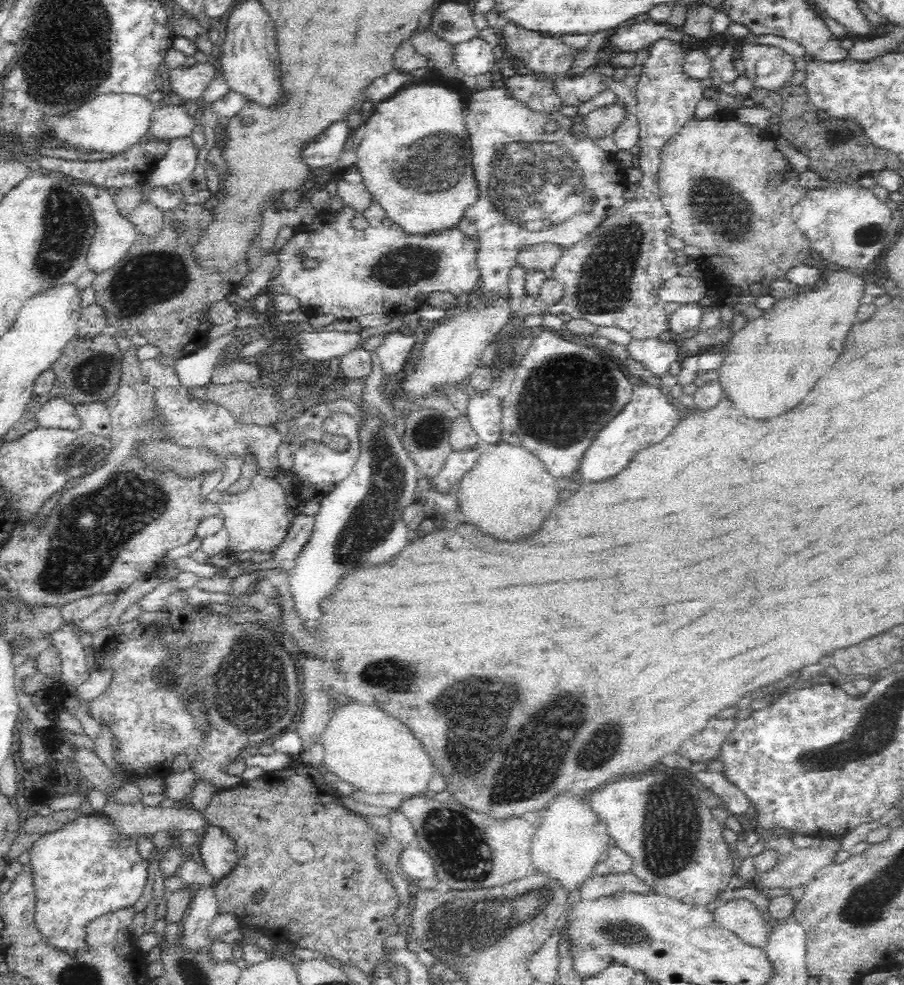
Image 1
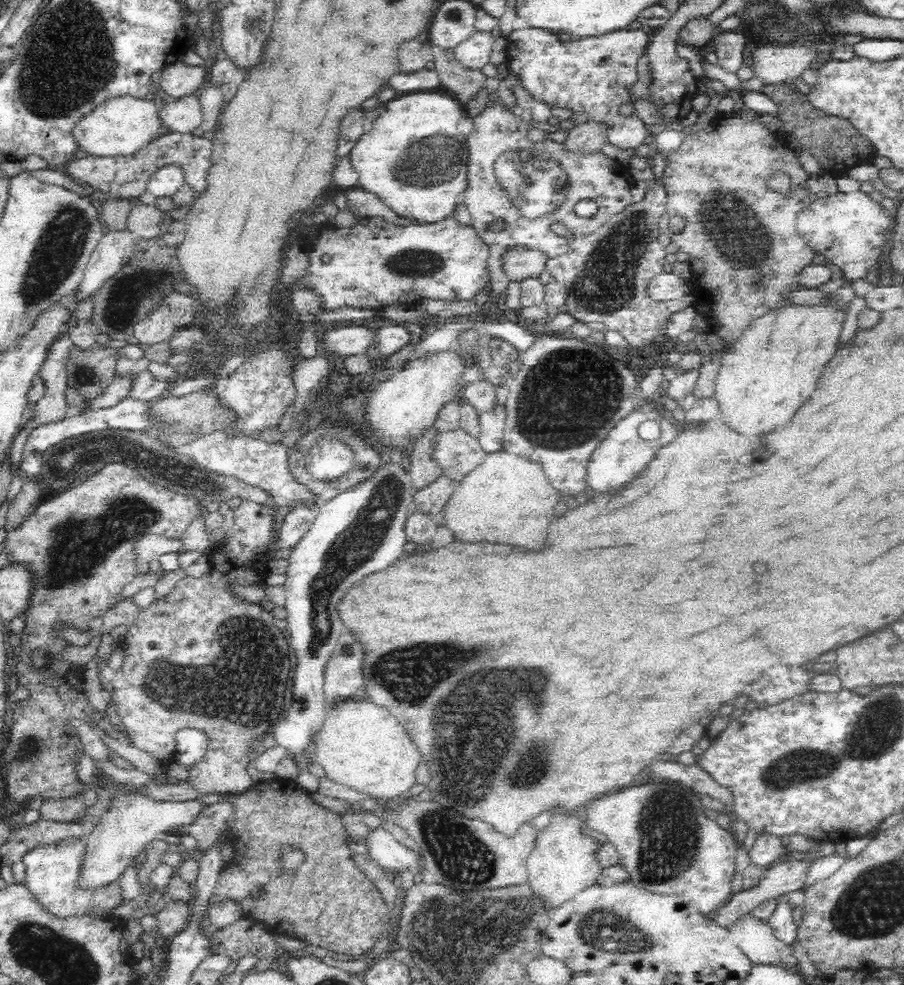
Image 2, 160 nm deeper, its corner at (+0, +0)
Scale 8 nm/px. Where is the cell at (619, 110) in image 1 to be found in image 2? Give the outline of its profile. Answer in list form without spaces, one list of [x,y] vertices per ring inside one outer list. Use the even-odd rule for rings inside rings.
[[[588,122],[575,125],[568,132],[564,142],[565,146],[573,152],[596,152],[607,144],[609,132],[607,122]]]

